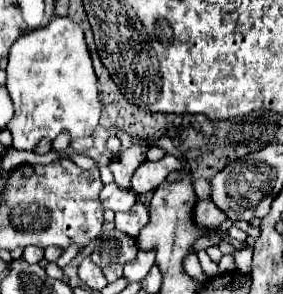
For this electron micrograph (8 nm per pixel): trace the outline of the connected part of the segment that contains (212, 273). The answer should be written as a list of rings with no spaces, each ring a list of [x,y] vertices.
[[[205,250],[198,251],[197,256],[203,271],[209,278],[217,277],[221,274],[217,264],[211,261]]]

